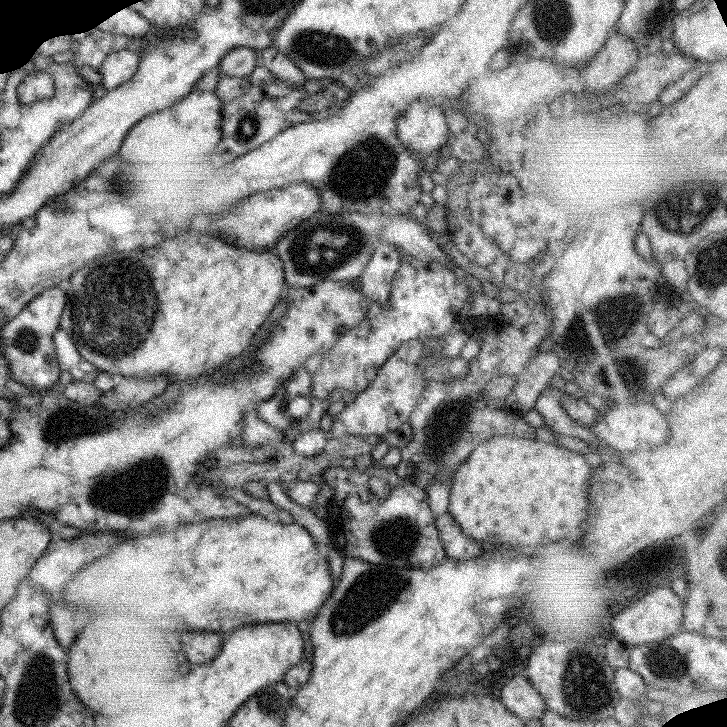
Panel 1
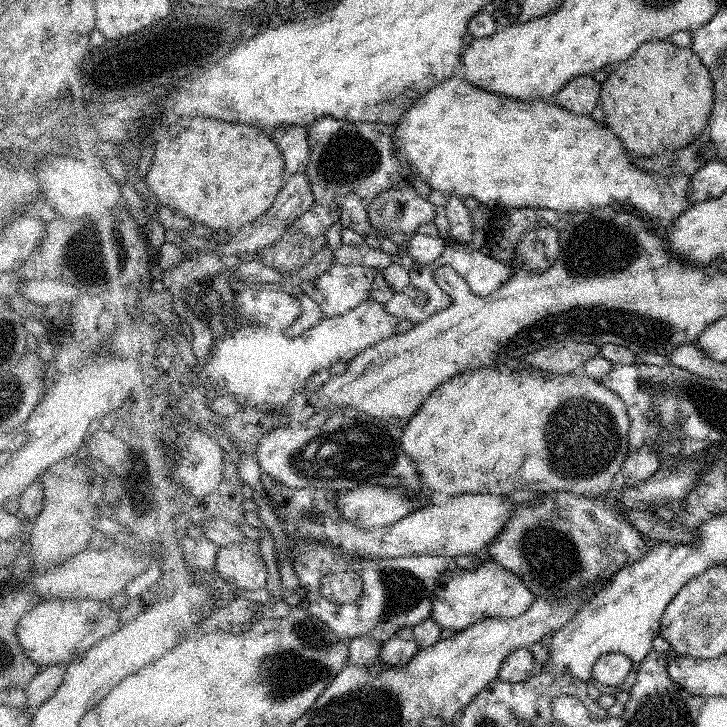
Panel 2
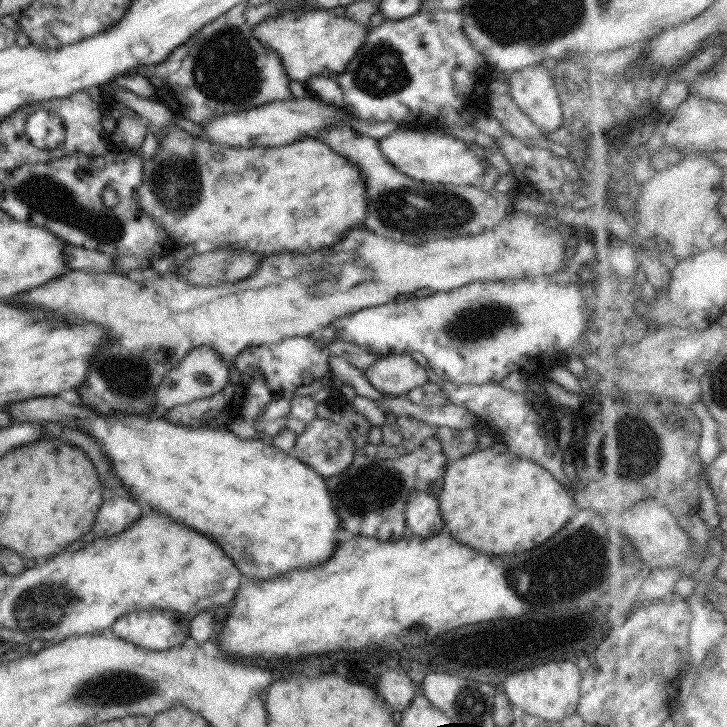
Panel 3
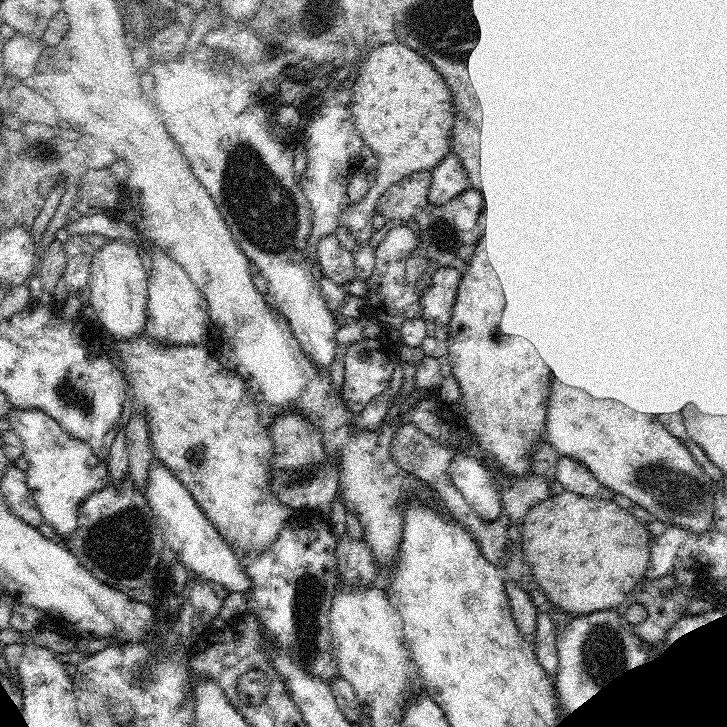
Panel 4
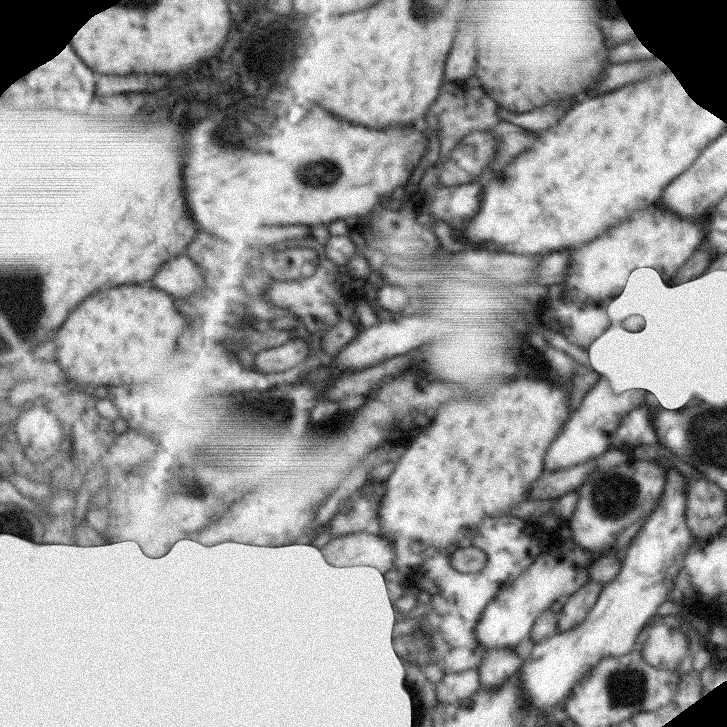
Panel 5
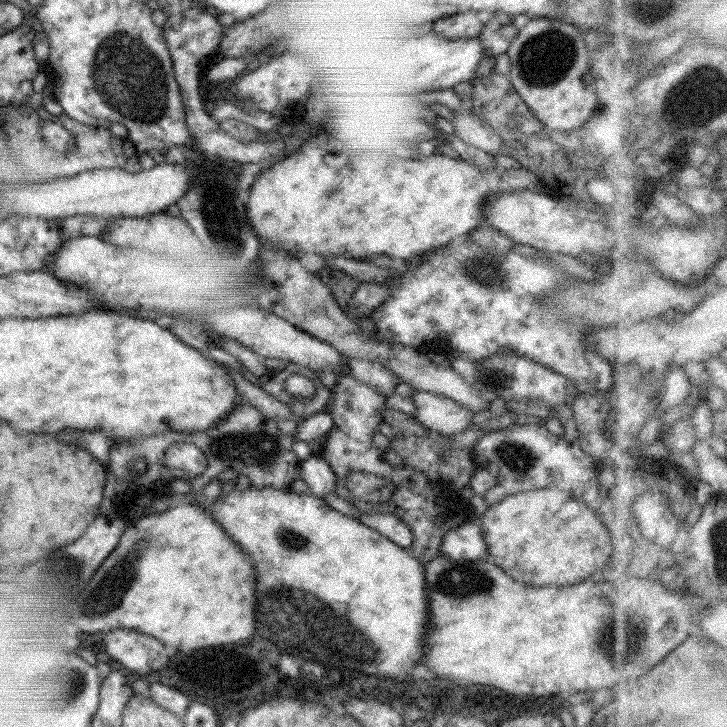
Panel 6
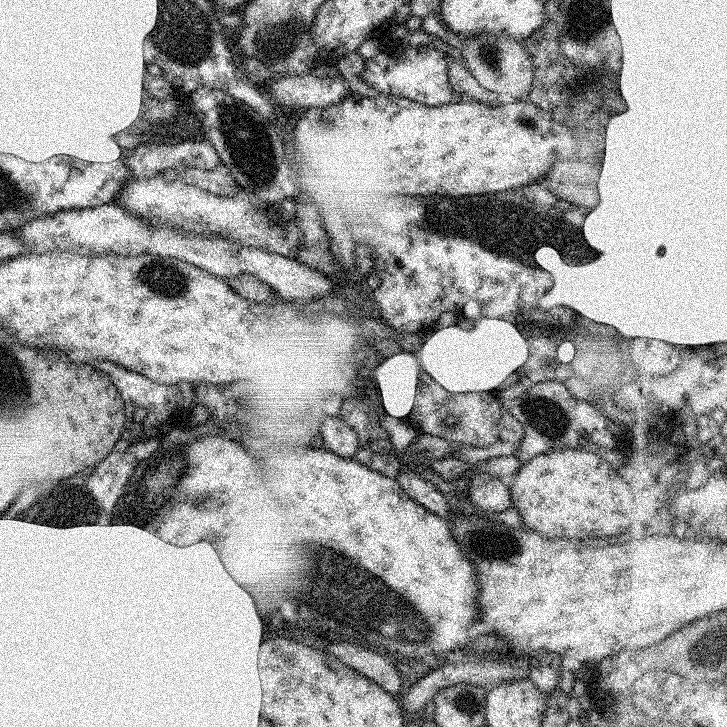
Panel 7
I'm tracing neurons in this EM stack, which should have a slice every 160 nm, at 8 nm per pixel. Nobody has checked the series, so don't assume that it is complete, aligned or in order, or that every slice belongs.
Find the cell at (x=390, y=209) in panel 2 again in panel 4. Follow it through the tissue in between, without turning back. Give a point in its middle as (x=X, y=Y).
(x=437, y=303)

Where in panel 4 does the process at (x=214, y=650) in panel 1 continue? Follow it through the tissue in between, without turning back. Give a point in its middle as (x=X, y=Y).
(x=572, y=474)

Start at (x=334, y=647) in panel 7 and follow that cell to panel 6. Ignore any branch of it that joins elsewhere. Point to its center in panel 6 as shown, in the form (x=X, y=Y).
(x=380, y=719)

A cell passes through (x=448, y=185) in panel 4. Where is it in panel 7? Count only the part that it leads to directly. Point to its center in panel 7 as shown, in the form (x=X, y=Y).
(x=489, y=494)

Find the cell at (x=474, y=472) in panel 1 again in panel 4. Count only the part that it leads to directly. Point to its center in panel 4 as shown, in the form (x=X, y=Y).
(x=401, y=104)

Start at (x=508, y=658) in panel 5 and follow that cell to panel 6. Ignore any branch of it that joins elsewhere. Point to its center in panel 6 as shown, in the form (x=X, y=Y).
(x=467, y=25)

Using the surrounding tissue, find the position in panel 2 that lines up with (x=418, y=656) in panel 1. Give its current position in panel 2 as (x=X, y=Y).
(x=363, y=29)

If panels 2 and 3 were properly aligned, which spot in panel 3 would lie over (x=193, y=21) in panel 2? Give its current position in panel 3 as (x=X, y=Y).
(x=489, y=662)

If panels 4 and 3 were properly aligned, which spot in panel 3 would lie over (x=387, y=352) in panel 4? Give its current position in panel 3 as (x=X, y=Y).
(x=298, y=384)

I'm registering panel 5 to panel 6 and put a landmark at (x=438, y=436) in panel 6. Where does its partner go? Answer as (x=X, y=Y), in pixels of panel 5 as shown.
(x=262, y=345)

